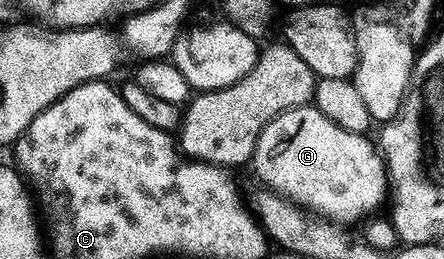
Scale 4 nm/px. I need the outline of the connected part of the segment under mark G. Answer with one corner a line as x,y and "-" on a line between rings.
305,103
301,107
293,107
289,111
285,111
281,115
277,115
269,124
261,131
261,135
257,139
257,147
255,148
255,156
253,158
253,166
263,177
271,177
275,173
275,177
271,177
265,181
266,188
272,193
279,193
282,197
292,201
294,205
300,205
302,209
308,210
318,216
325,218
327,221
334,221
336,225
351,227
354,221
359,221
362,217
370,215
374,209
379,209
389,197
389,178
387,176
387,167
383,163
383,154
379,152
376,142
370,141
370,136
362,133
354,133
353,131
345,131
345,127
337,127
337,123
333,123
327,115
320,111
314,103

